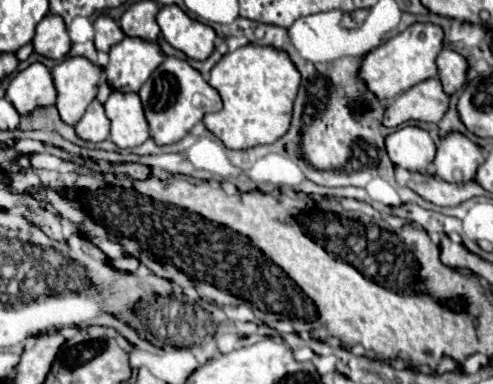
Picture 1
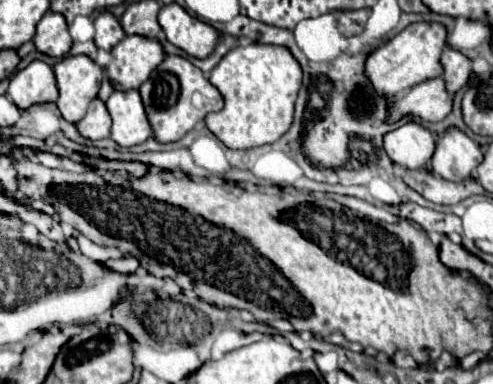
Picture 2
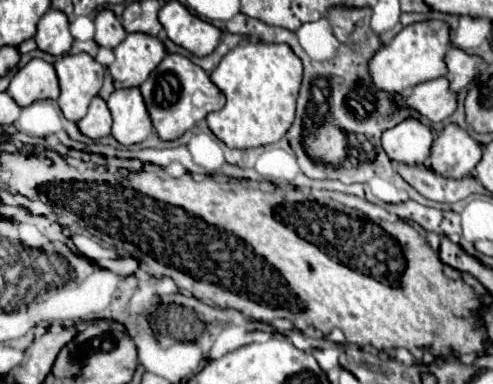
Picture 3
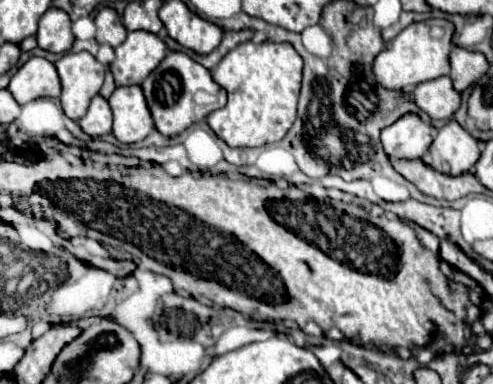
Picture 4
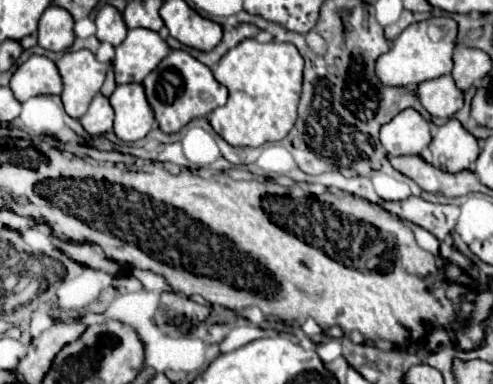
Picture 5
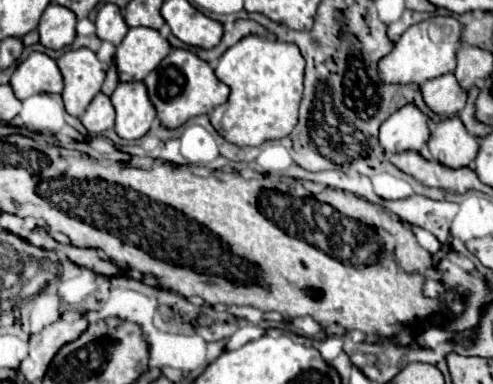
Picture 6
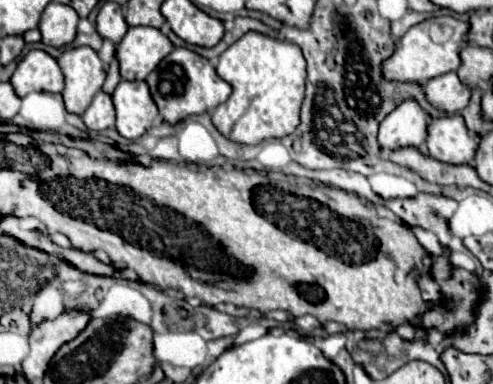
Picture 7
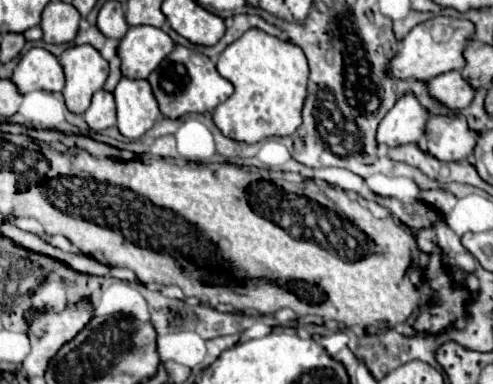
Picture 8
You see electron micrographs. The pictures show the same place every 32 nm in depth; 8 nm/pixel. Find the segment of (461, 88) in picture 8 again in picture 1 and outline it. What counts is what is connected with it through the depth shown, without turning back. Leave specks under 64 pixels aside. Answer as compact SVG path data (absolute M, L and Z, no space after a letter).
M428 78L386 104L382 124L396 128L404 122L438 122L448 108L440 80Z

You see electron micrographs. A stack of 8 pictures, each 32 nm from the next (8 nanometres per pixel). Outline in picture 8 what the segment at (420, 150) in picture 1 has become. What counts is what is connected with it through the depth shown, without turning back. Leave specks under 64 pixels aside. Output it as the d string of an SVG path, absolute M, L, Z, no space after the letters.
M406 94L402 96L394 108L384 116L378 126L378 144L386 144L390 148L404 144L418 144L424 136L428 112L420 106L420 102Z

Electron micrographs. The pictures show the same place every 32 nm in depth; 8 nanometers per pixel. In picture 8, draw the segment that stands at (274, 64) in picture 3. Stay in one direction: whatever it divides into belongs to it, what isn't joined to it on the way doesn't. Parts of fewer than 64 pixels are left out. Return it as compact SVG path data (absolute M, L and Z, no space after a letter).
M252 28L220 54L216 68L222 78L226 78L234 84L234 94L212 112L214 124L218 126L218 130L224 136L228 136L236 142L256 144L256 142L270 138L270 136L288 136L302 124L300 114L302 114L302 104L306 98L308 60L306 60L300 46L280 40L280 38L274 38L274 36L268 36L262 30Z

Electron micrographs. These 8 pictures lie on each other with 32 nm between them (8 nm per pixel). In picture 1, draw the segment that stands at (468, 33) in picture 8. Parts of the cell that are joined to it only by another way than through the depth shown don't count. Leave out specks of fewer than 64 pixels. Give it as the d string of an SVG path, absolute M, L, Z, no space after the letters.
M412 24L404 32L386 40L372 52L362 58L360 64L360 80L364 80L366 88L386 104L390 98L406 92L414 84L436 76L436 56L442 50L442 28L434 24Z

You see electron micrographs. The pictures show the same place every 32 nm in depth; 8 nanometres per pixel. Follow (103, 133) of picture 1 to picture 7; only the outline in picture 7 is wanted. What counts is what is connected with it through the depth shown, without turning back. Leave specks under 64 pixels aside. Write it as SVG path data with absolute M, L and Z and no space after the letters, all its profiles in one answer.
M98 92L88 110L82 114L82 120L90 132L102 132L106 128L112 128L114 126L112 98L104 92Z

